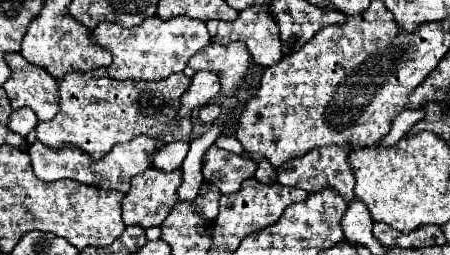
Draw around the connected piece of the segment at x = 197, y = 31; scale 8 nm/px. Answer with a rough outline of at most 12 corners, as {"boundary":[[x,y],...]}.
{"boundary":[[187,16],[101,22],[115,80],[163,80],[211,42]]}

